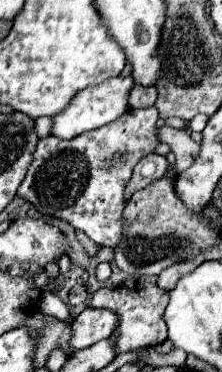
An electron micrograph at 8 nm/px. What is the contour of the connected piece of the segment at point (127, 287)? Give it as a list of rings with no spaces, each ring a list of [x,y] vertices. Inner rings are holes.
[[[130,278],[110,288],[100,288],[92,294],[90,306],[92,308],[108,308],[118,314],[118,330],[116,334],[116,352],[128,352],[144,346],[156,346],[166,340],[166,322],[164,322],[164,308],[168,304],[168,292],[152,284],[150,280]]]

